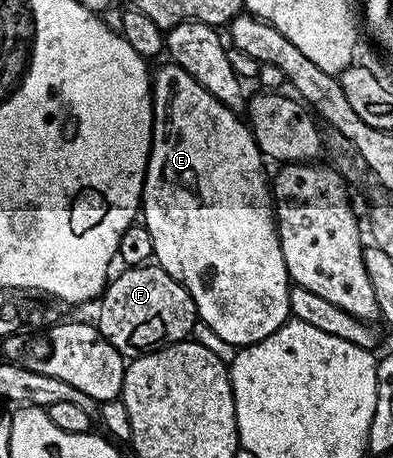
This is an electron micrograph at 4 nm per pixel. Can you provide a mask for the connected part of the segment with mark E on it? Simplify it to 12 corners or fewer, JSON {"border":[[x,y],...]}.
{"border":[[151,77],[153,255],[236,347],[290,320],[253,130]]}

